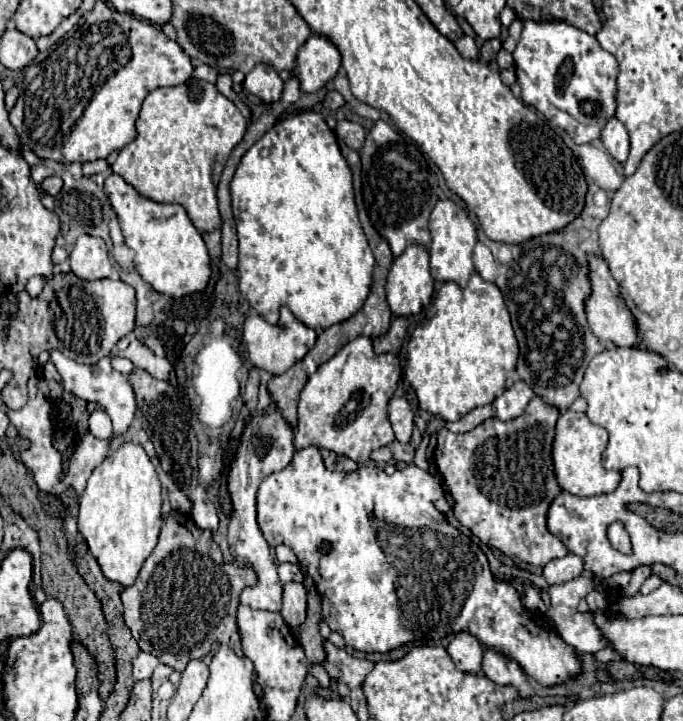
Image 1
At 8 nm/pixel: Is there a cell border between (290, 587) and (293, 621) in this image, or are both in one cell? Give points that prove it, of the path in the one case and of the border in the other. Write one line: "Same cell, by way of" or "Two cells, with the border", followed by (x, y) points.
Same cell, by way of (295, 604)

